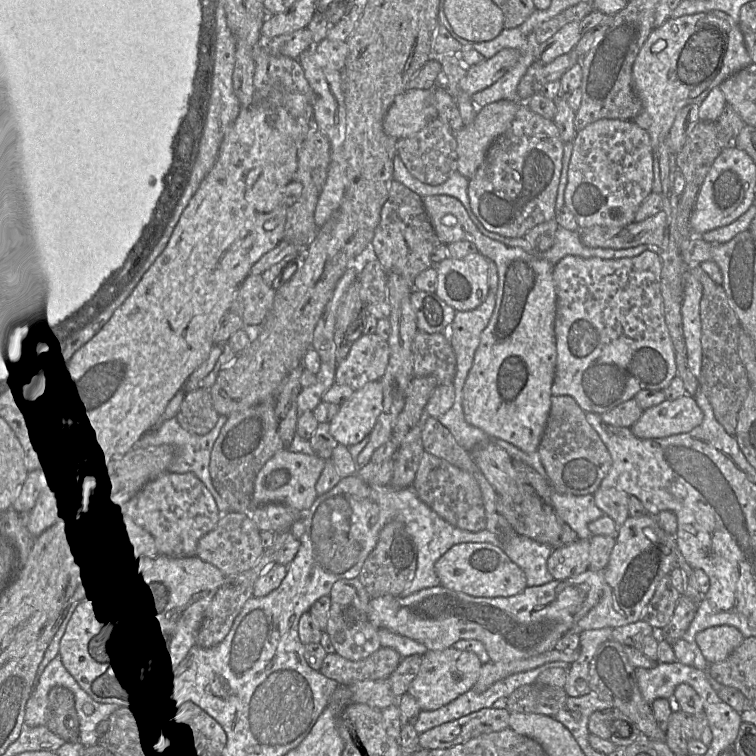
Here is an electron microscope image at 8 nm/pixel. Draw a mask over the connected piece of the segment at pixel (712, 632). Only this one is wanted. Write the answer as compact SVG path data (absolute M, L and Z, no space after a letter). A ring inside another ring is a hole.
M729 625L708 627L695 636L695 641L709 664L725 660L744 639L737 628Z

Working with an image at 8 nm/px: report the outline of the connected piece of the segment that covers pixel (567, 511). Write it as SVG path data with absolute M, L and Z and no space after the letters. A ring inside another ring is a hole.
M551 488L551 502L558 517L576 532L579 539L590 540L593 534L588 524L604 515L596 506L593 494L560 494Z

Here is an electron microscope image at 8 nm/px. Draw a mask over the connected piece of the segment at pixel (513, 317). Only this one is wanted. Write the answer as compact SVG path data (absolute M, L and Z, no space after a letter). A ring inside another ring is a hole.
M434 195L422 197L422 199L425 209L431 220L431 223L435 229L435 232L443 244L450 244L461 240L470 241L476 245L479 253L481 253L487 259L492 260L496 264L498 270L499 283L498 290L496 292L495 309L487 327L483 330L481 334L480 344L475 352L474 362L463 388L463 411L465 419L470 425L481 429L491 437L505 440L513 444L523 452L535 452L538 450L548 420L551 408L551 387L554 381L556 371L557 351L554 326L555 317L557 313L557 294L553 280L553 272L555 265L550 263L546 259L529 254L519 247L507 246L499 241L493 240L490 237L484 235L472 222L463 204L455 197L449 195Z

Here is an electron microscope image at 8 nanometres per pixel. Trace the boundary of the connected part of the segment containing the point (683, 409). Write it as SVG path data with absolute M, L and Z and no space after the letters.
M685 394L644 410L630 430L640 439L664 438L689 432L702 420L703 412L694 396Z

